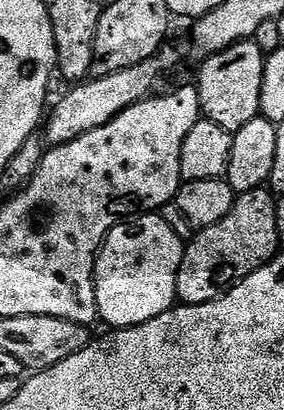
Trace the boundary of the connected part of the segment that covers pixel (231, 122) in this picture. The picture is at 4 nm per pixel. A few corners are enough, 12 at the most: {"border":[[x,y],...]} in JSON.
{"border":[[267,53],[207,55],[202,116],[231,134],[259,119]]}

